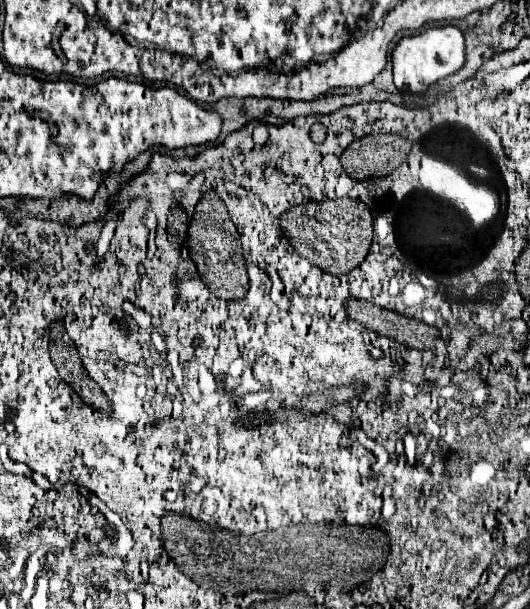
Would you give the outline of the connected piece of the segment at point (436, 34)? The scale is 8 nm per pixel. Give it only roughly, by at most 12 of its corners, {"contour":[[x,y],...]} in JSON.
{"contour":[[457,27],[403,37],[393,51],[395,87],[423,95],[457,73]]}

